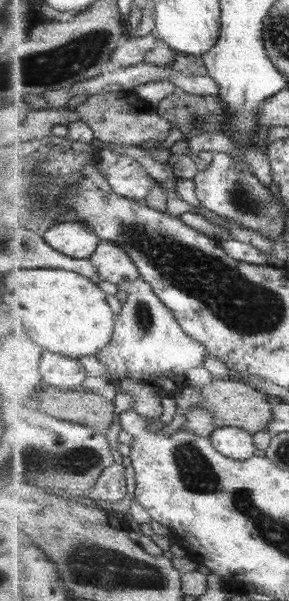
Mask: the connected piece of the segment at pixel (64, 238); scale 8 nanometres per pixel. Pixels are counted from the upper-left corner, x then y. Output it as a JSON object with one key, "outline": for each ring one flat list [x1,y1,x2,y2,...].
{"outline":[[72,218,60,222,47,230,43,237,45,242,57,251,75,259,87,259,92,255,83,255,83,225]]}

